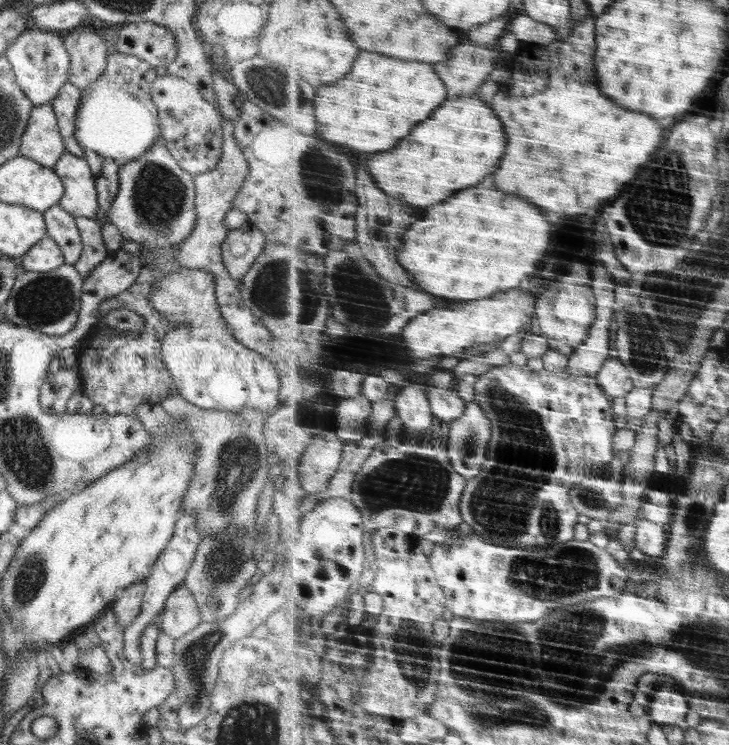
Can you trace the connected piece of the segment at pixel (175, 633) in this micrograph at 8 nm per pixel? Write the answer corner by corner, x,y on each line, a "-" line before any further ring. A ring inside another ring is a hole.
181,585
169,595
157,625
161,633
177,639
201,623
201,613
192,594

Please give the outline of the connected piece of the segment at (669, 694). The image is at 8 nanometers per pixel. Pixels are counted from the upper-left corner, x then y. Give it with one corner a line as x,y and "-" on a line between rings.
664,686
654,702
652,702
652,716
656,722
660,724
680,724
680,726
688,726
686,724
686,716
690,712
690,702
688,698
670,686

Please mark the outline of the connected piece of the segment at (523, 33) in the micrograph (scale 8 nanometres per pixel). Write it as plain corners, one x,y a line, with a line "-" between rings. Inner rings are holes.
520,14
509,25
511,32
523,40
524,44
549,45
559,40
559,32
552,25
536,20
530,15

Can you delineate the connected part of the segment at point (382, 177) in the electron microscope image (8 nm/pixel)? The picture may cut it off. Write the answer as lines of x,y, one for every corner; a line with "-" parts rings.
478,93
450,97
434,118
420,124
398,148
376,154
374,162
370,162
370,172
374,172
377,183
390,196
408,200
424,219
430,207
448,200
458,191
480,184
500,168
508,146
504,126
498,110
480,100

